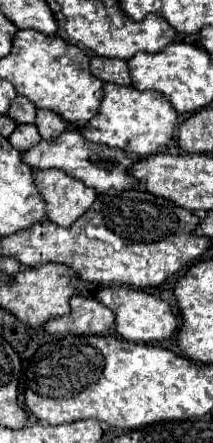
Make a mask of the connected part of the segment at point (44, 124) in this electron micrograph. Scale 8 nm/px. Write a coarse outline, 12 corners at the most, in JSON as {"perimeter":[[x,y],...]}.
{"perimeter":[[47,109],[37,111],[35,125],[43,139],[65,131],[65,121]]}

